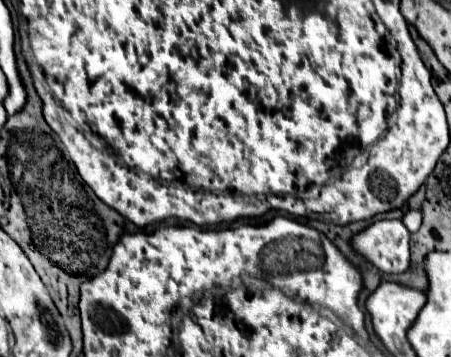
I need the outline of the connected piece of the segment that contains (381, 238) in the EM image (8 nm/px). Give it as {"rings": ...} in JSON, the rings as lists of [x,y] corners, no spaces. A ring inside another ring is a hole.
{"rings":[[[409,210],[401,220],[381,220],[353,238],[355,252],[363,254],[385,274],[401,274],[409,268],[409,232],[421,226],[421,212]]]}

